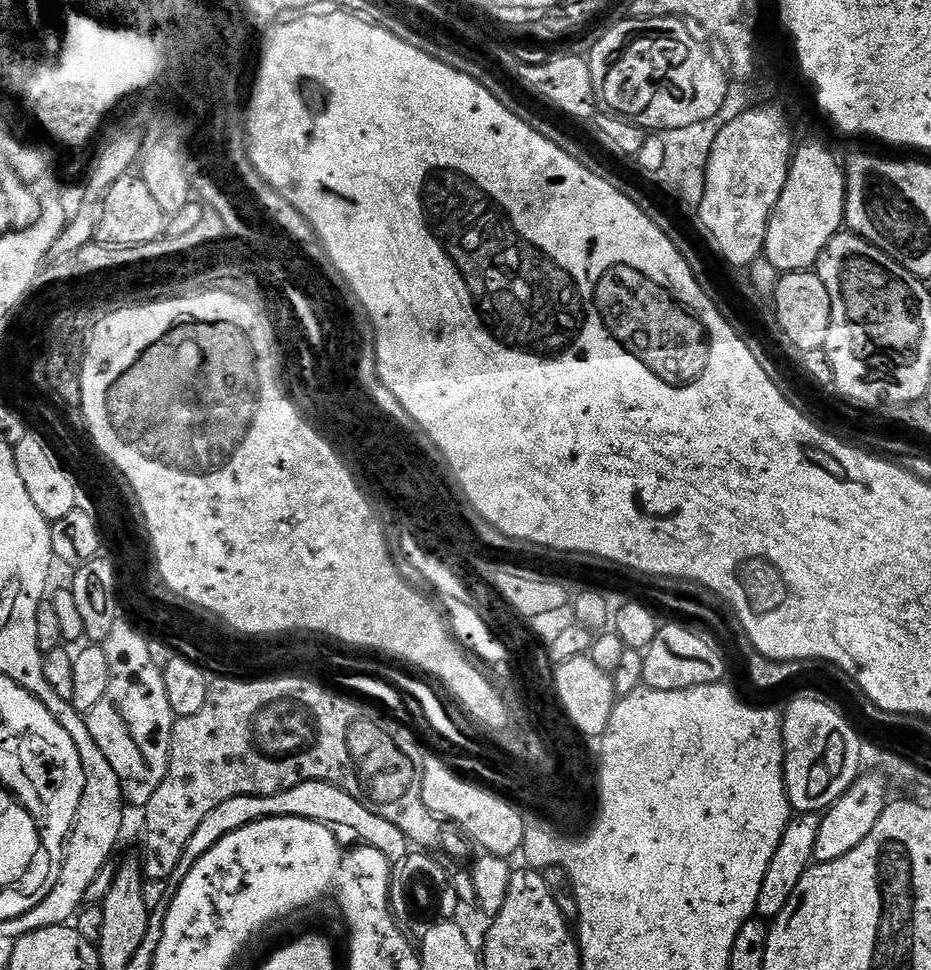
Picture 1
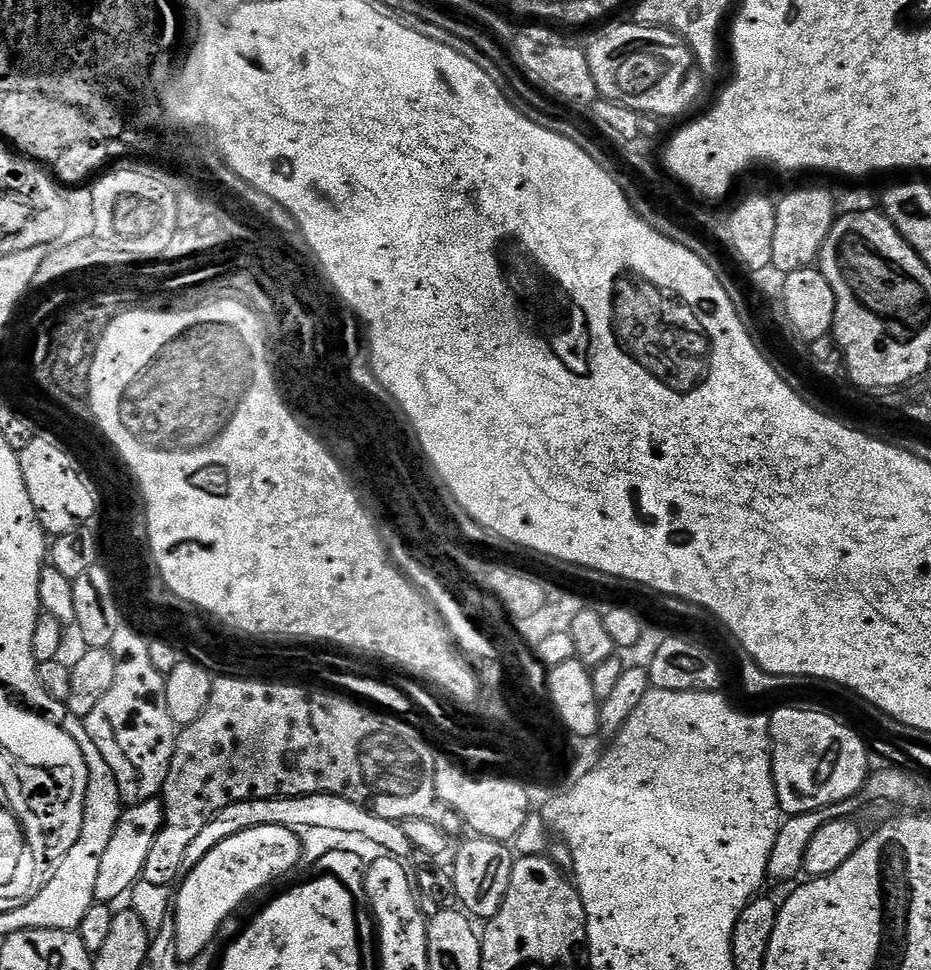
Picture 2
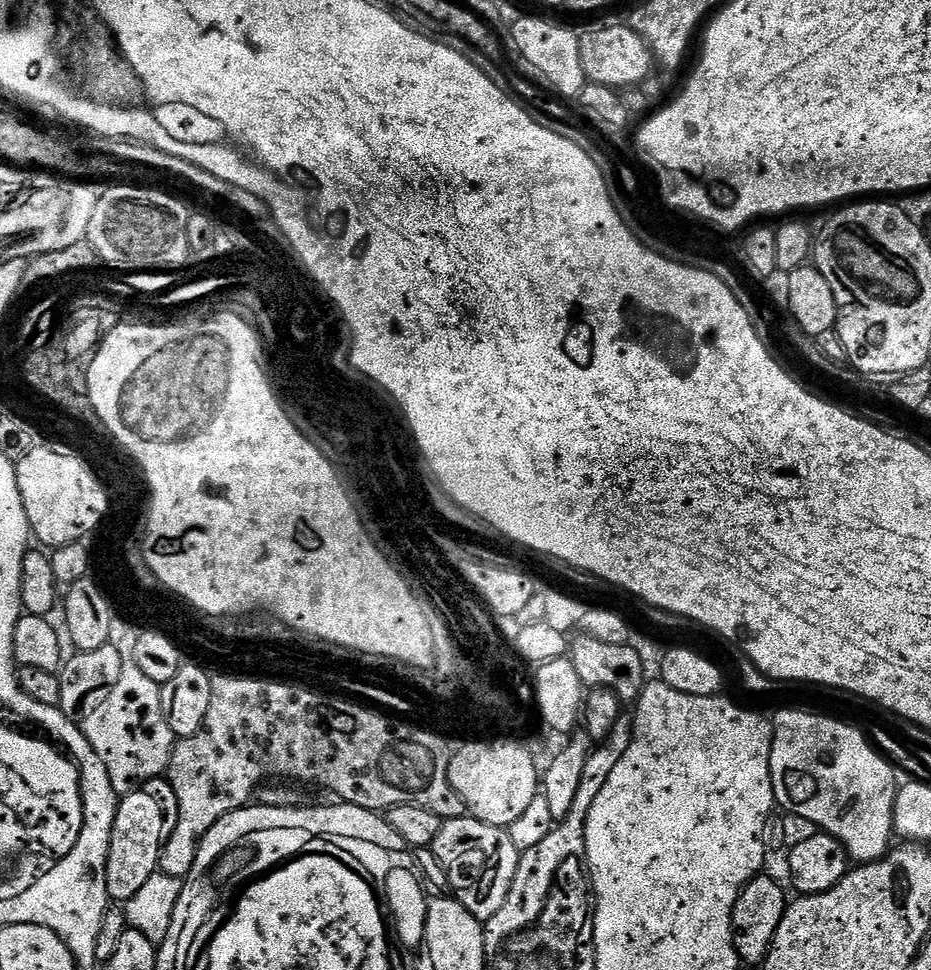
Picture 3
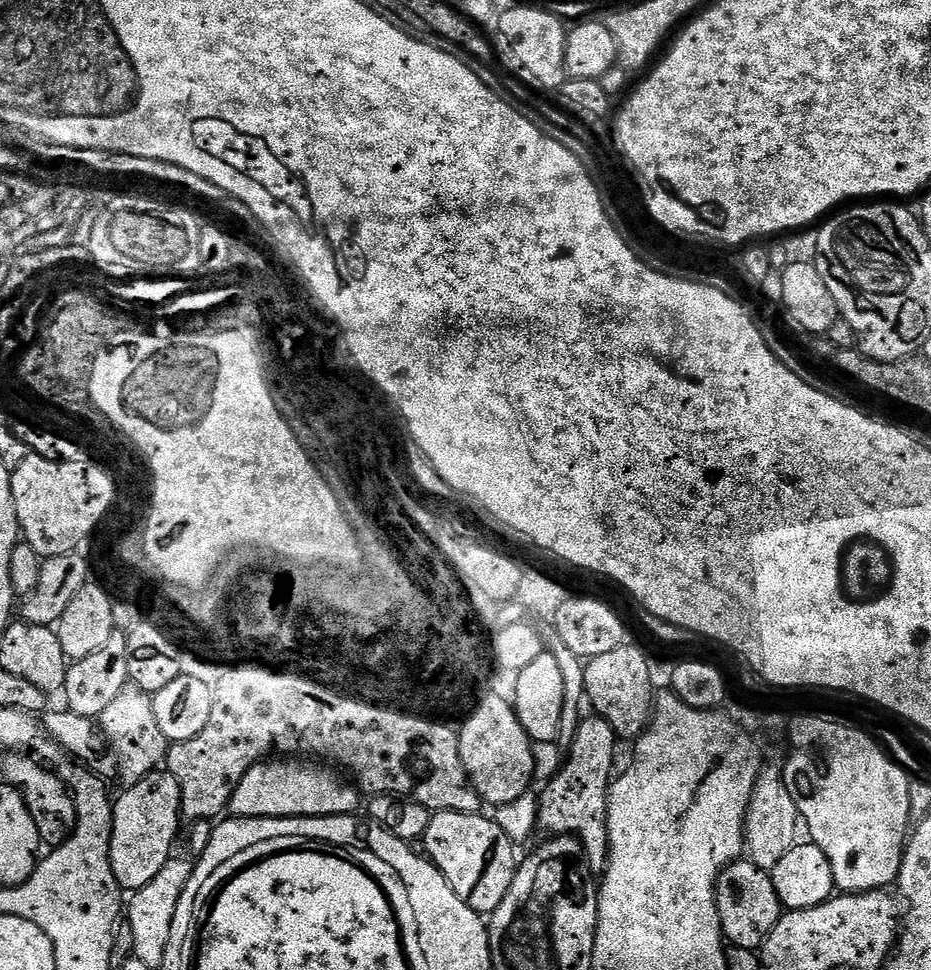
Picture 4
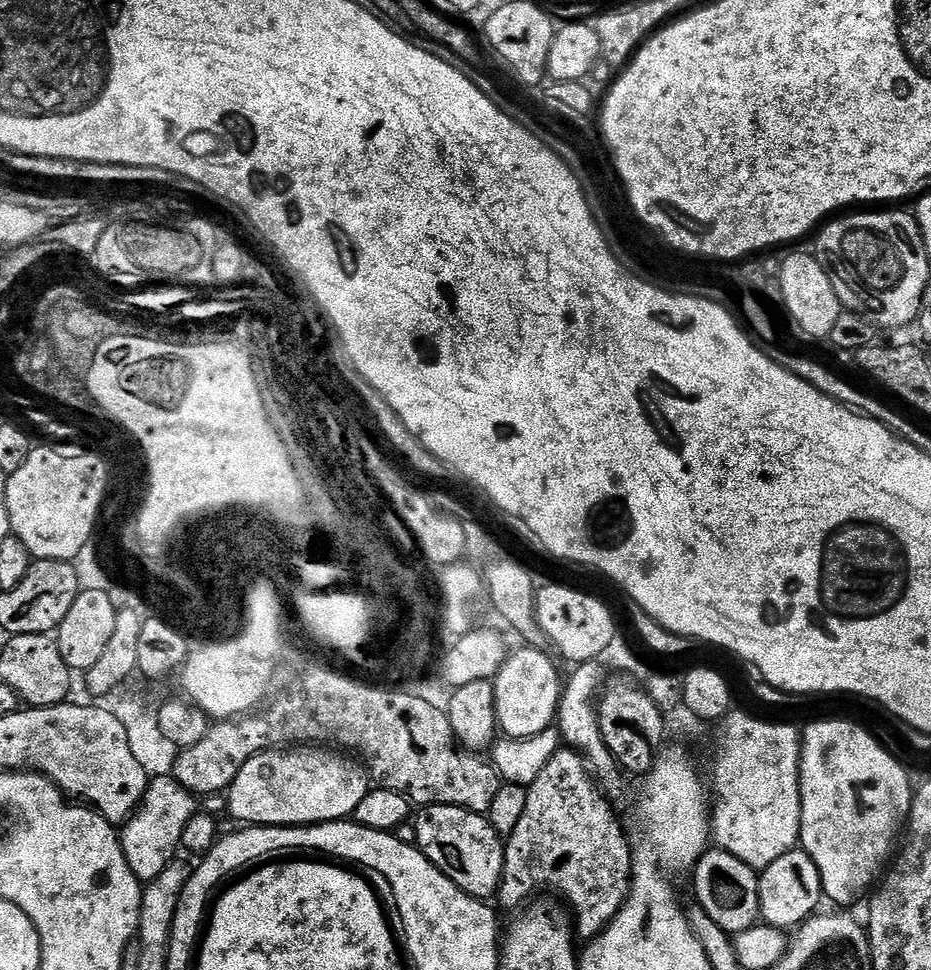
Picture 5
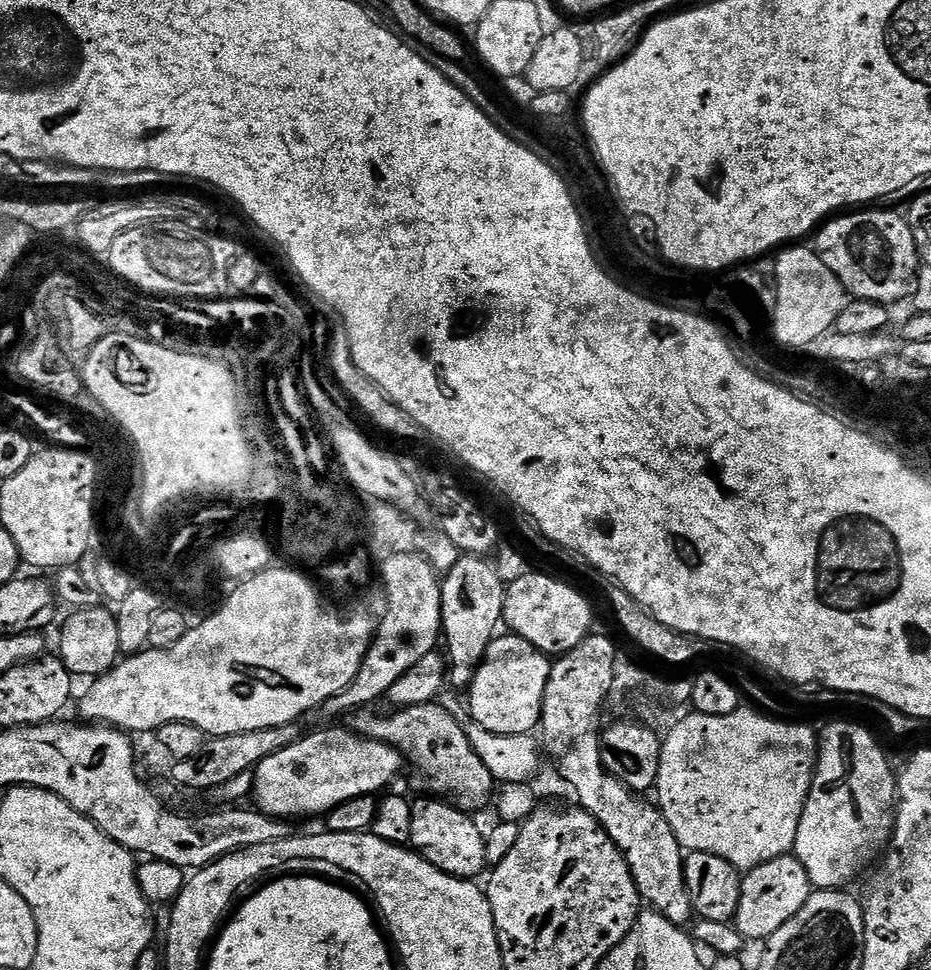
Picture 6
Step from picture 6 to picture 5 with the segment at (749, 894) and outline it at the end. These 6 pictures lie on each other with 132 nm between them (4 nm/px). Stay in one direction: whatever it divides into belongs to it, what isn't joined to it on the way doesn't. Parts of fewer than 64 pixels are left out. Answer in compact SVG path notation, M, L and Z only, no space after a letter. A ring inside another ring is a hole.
M803 850L782 854L778 862L770 862L770 866L766 866L759 873L759 878L760 920L765 924L775 928L795 930L821 907L820 900L822 901L824 896L822 878L810 854L806 854Z

